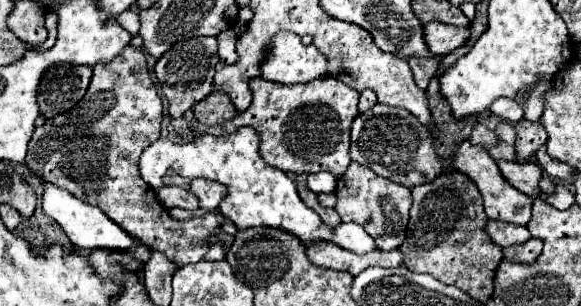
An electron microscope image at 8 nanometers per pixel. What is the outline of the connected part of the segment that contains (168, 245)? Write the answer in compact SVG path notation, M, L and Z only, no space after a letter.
M126 48L112 62L96 64L92 68L92 82L84 98L72 110L46 120L42 126L34 130L28 142L26 164L36 176L66 188L68 192L76 194L78 198L92 206L98 206L110 220L114 220L134 238L142 240L148 248L160 250L178 266L186 266L204 258L204 254L208 252L208 238L216 234L218 228L222 226L222 216L216 214L214 210L224 200L224 186L220 186L220 182L208 182L202 178L192 179L190 191L200 198L200 208L206 210L206 216L200 220L174 222L166 206L156 198L156 192L140 178L138 170L140 154L160 138L160 122L162 122L162 100L158 98L158 90L148 74L146 56L140 50Z

